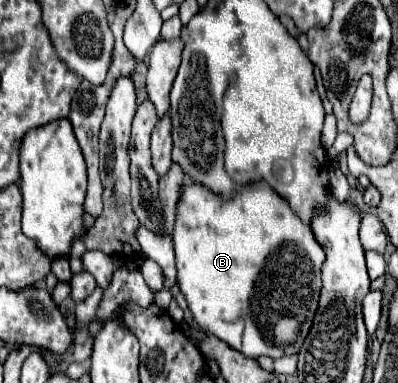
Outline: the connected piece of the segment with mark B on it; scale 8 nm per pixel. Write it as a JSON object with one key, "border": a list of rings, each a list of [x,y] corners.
{"border":[[[263,181],[247,183],[247,187],[241,187],[227,199],[199,183],[183,185],[171,239],[177,257],[177,285],[187,299],[195,323],[203,331],[253,359],[261,355],[277,359],[299,353],[317,311],[319,269],[325,261],[325,251],[315,241],[311,227],[291,211],[287,199],[275,195]]]}

